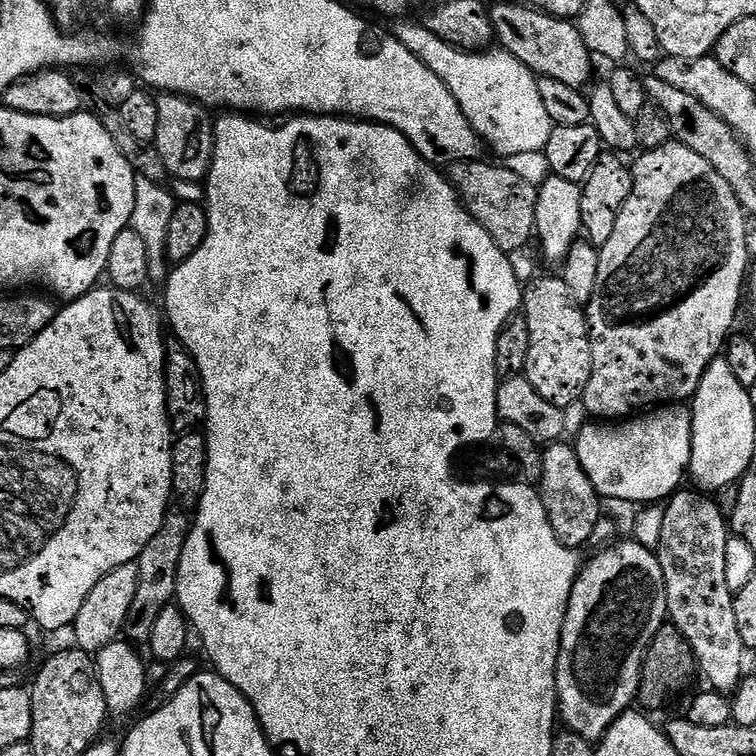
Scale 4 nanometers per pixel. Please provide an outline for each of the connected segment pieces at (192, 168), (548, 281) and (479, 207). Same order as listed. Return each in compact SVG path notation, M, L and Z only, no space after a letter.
M175 94L157 95L156 105L158 106L158 134L154 145L162 156L167 175L172 178L177 176L180 180L203 181L212 165L214 142L216 141L216 126L213 113L196 100L189 100L186 96L177 96Z
M552 274L523 285L522 314L530 330L530 354L526 354L523 376L538 394L542 394L542 398L546 398L546 402L569 408L583 397L586 382L590 382L592 351L585 309L574 302L566 282L559 275Z
M487 159L460 160L447 169L446 175L451 180L460 201L469 214L480 223L494 238L497 249L505 254L512 254L533 239L536 231L536 211L538 210L537 185L518 178L514 170L503 163L487 164Z

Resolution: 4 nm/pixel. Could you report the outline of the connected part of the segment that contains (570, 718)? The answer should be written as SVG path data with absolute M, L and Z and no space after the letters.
M635 538L602 549L585 568L583 565L577 571L556 663L558 716L567 731L598 742L606 730L610 730L612 723L637 703L640 675L644 672L644 655L668 619L667 590L657 553Z

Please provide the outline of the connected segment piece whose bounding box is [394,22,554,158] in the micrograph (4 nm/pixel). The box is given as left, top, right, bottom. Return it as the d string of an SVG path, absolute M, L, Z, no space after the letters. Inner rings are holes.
M420 22L400 24L394 28L394 35L402 42L402 46L406 46L406 50L410 50L410 54L414 54L414 58L426 62L426 66L430 66L430 70L434 70L434 74L438 74L438 78L446 82L458 106L462 106L462 114L466 114L466 118L471 122L472 129L480 135L485 145L493 148L501 156L500 158L507 158L514 154L526 154L529 150L543 152L546 142L550 142L550 134L554 125L550 113L543 106L541 96L538 95L536 73L531 72L522 62L518 62L518 58L514 58L503 50L466 52L462 48L455 48L442 42L438 34L434 34Z

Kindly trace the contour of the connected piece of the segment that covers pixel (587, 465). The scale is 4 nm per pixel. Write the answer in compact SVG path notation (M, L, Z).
M683 403L656 406L643 414L633 415L619 422L588 422L581 432L575 433L574 447L582 470L590 478L601 497L625 500L635 506L655 505L664 502L677 491L686 480L691 462L692 409Z

